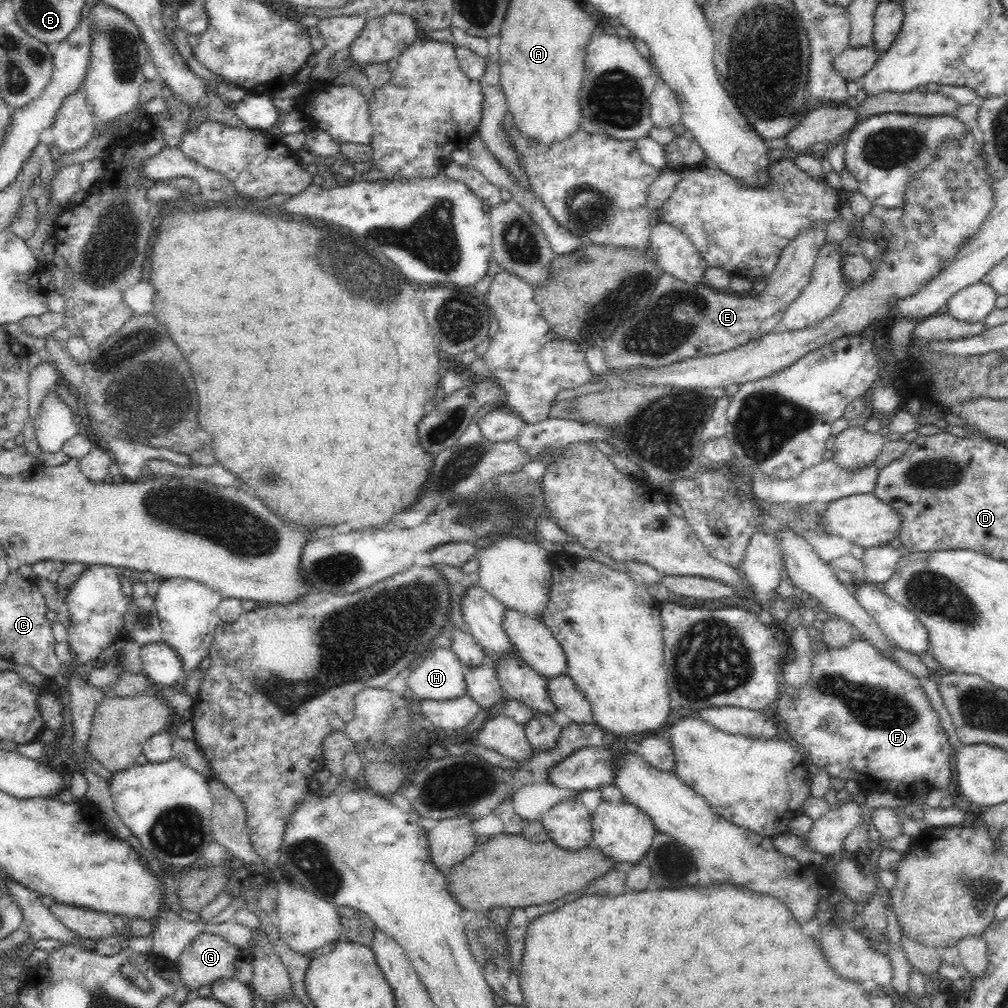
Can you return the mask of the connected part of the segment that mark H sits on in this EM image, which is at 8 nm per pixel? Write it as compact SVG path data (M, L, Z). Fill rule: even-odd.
M438 646L407 679L407 686L418 698L448 700L466 692L464 665L450 647Z

